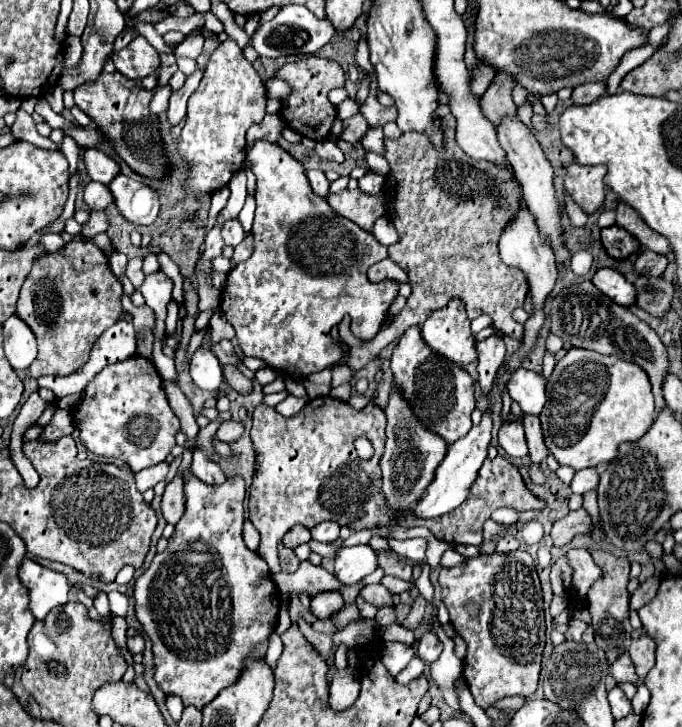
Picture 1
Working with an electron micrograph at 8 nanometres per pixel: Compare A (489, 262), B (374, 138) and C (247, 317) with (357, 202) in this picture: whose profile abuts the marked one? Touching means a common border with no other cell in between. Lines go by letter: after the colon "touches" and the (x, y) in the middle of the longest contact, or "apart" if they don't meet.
A: touches (386, 205)
B: apart
C: touches (345, 216)

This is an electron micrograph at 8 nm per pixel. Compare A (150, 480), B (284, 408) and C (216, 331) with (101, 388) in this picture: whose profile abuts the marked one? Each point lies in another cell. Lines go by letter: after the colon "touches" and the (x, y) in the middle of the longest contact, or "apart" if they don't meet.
A: touches (150, 466)
B: apart
C: apart

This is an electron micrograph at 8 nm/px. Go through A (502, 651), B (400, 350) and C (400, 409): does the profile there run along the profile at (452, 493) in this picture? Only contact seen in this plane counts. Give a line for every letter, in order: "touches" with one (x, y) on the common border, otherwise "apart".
A: apart
B: touches (461, 437)
C: touches (433, 477)

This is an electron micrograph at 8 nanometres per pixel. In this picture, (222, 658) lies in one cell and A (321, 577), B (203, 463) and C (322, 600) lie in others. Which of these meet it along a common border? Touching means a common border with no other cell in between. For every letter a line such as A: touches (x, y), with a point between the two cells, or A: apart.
A: touches (274, 584)
B: touches (206, 482)
C: apart

